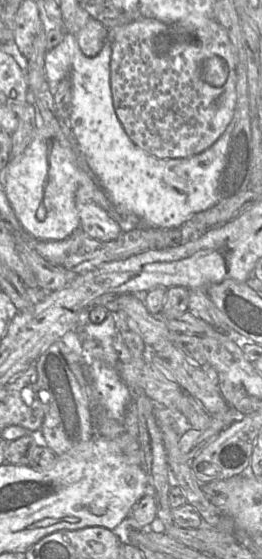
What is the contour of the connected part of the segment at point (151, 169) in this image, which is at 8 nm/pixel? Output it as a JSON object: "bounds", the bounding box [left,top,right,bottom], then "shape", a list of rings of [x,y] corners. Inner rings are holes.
{"bounds":[45,29,235,229],"shape":[[[107,29],[107,39],[101,51],[93,57],[85,56],[70,32],[66,32],[62,42],[54,49],[46,52],[45,76],[52,93],[66,77],[72,82],[72,98],[69,124],[77,139],[91,170],[98,177],[102,189],[112,204],[125,215],[139,217],[147,227],[161,229],[179,229],[195,214],[215,206],[219,200],[216,193],[223,164],[225,146],[235,128],[233,118],[222,135],[205,151],[186,158],[160,159],[139,148],[128,136],[122,126],[113,105],[111,89],[111,41]]]}

